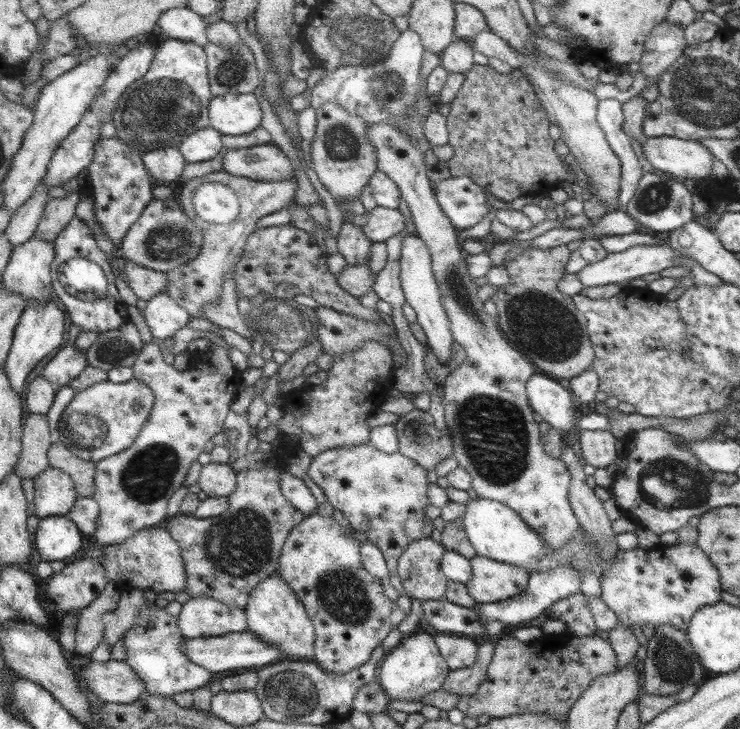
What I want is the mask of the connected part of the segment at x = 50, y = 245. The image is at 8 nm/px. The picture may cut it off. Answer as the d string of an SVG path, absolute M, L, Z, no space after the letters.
M32 237L24 244L16 245L11 252L6 269L3 273L3 286L7 291L20 293L27 304L34 301L45 301L52 296L54 275L51 272L52 264L56 259L56 248L54 242L40 237Z

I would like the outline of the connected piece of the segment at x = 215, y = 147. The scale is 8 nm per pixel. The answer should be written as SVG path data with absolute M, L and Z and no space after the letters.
M204 128L188 136L178 150L188 163L212 160L224 150L220 136L214 128Z

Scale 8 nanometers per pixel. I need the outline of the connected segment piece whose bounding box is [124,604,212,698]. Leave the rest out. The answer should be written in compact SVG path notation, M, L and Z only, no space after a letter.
M144 604L138 613L134 625L125 635L125 648L127 650L126 664L131 665L138 673L145 688L144 696L163 696L171 698L182 692L194 692L204 688L212 680L212 672L194 664L188 657L180 654L180 630L178 618L172 618L164 608L154 604L148 607Z

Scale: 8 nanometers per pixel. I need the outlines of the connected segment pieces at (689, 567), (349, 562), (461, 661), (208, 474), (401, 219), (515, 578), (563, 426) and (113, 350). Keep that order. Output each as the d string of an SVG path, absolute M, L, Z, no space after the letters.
M678 543L677 545L660 545L652 549L619 551L615 556L615 563L600 576L601 600L616 614L619 623L633 628L634 624L659 624L670 623L687 634L692 616L702 606L712 606L722 602L720 592L719 572L714 568L710 559L696 544Z
M315 513L306 516L303 523L292 530L279 558L279 570L275 572L283 578L307 610L308 617L315 626L314 662L328 673L347 674L366 664L375 648L381 646L382 640L407 618L406 612L402 612L396 602L386 598L380 584L381 578L374 578L363 567L362 546L362 543L354 538L352 528L348 530L334 518L323 518Z
M446 633L436 634L435 639L452 670L471 667L477 661L477 640Z
M206 464L200 470L198 486L210 498L229 498L238 486L238 474L227 464Z
M377 206L371 212L366 211L366 214L368 222L364 226L364 232L367 232L373 243L385 242L406 228L406 218L399 209Z
M487 557L471 559L472 576L465 584L475 603L490 604L520 595L530 586L530 576L520 565L501 563Z
M536 373L527 383L531 407L560 432L568 432L576 426L572 394L558 382L552 382L546 375Z
M126 324L111 331L100 333L90 348L87 361L101 371L118 367L131 367L142 350L142 339L135 326Z

